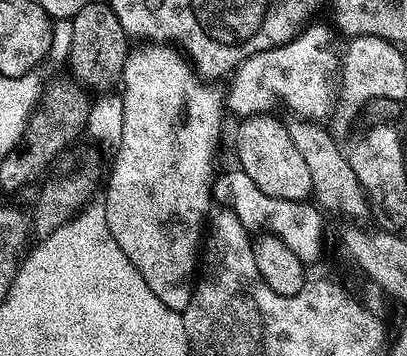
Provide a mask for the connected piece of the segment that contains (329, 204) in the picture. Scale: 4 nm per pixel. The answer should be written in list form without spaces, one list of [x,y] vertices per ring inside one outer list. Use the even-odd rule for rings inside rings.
[[[297,117],[294,120],[294,123],[288,124],[291,141],[295,141],[299,154],[303,156],[307,170],[311,173],[316,202],[326,212],[339,211],[345,215],[364,216],[367,211],[365,190],[359,185],[359,177],[355,177],[355,169],[351,169],[349,156],[343,150],[342,144],[333,139],[328,126],[306,117]]]

